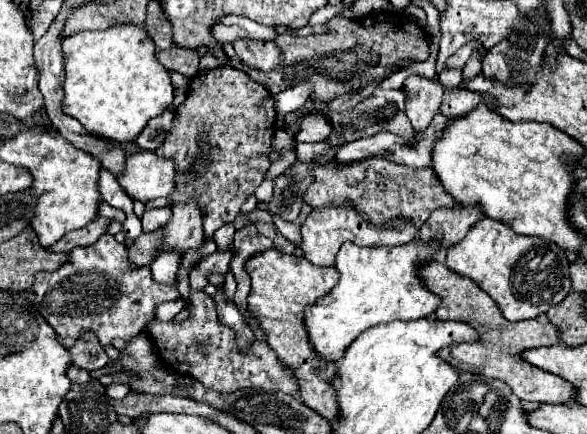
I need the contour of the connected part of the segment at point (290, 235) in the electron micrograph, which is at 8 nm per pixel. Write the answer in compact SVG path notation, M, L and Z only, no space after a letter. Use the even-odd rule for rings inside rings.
M304 203L300 212L300 215L296 219L295 222L287 222L283 220L279 215L273 214L272 219L274 224L276 225L277 229L280 233L286 237L289 241L299 245L301 241L301 227L303 226L304 222L306 221L308 215L312 212L312 207L310 205Z

